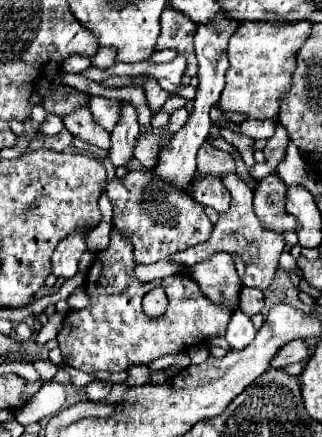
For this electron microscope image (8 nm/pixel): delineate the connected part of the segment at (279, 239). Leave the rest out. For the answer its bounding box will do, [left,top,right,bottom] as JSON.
[170,174,286,290]

